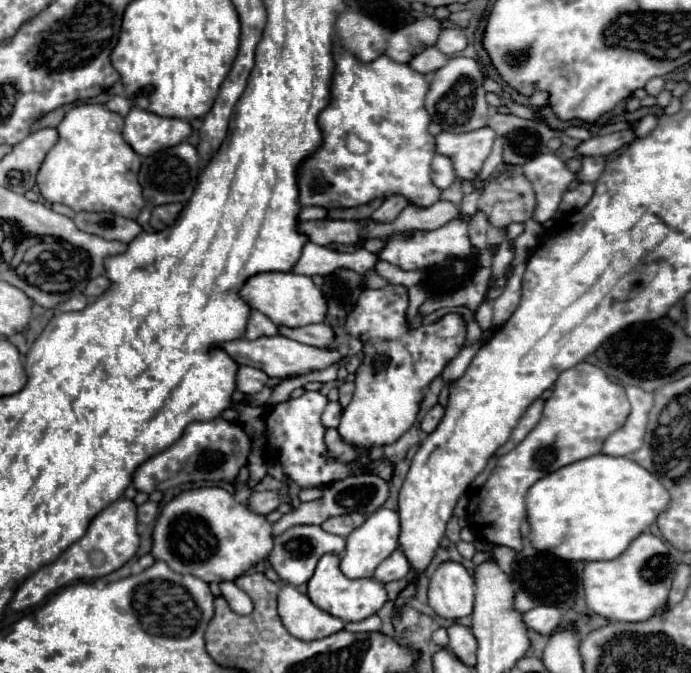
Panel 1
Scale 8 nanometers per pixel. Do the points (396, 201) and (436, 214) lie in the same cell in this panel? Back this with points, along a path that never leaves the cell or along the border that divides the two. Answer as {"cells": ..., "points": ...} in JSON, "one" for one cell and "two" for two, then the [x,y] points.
{"cells":"two","points":[[366,223],[381,224],[393,222],[393,219],[396,219],[397,215],[400,215],[402,210],[409,205]]}

